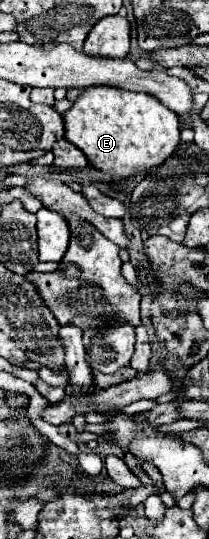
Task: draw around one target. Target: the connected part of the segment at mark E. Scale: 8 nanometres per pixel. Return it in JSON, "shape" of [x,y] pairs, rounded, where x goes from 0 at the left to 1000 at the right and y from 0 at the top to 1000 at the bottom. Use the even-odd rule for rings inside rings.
{"shape":[[[459,158],[459,161],[411,161],[392,165],[383,180],[354,187],[354,195],[297,213],[306,217],[306,239],[316,239],[316,258],[354,265],[373,276],[402,280],[421,299],[478,314],[507,317],[545,328],[622,328],[679,317],[727,317],[737,310],[775,306],[823,280],[861,265],[861,221],[833,206],[785,199],[756,184],[718,180],[708,173],[632,173],[603,165],[565,161],[507,161],[507,158]]]}

